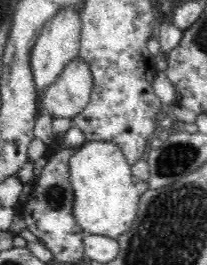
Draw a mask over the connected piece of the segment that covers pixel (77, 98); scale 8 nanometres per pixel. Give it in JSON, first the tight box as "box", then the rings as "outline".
{"box":[39,56,93,118],"outline":[[[80,56],[69,62],[57,80],[39,96],[39,107],[54,118],[75,118],[89,104],[93,79],[89,65]]]}

